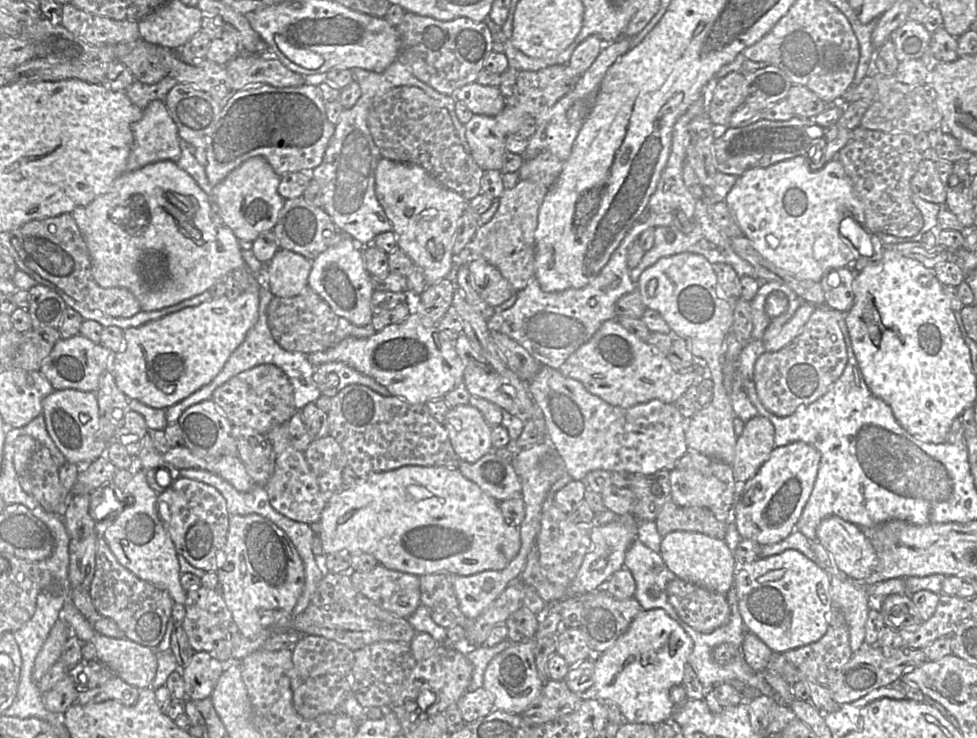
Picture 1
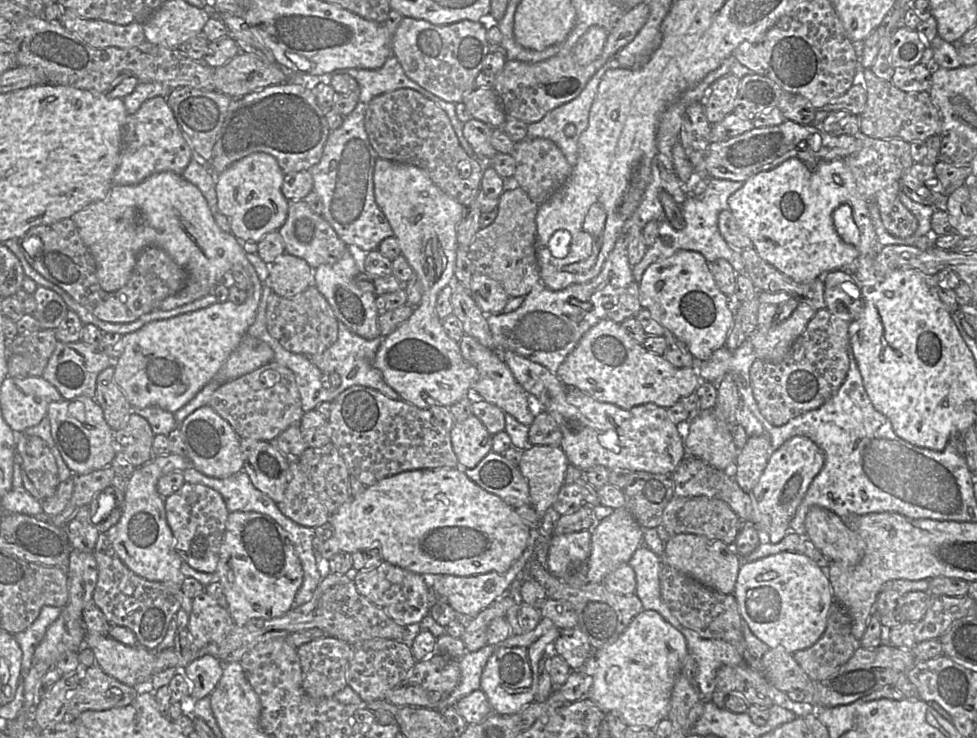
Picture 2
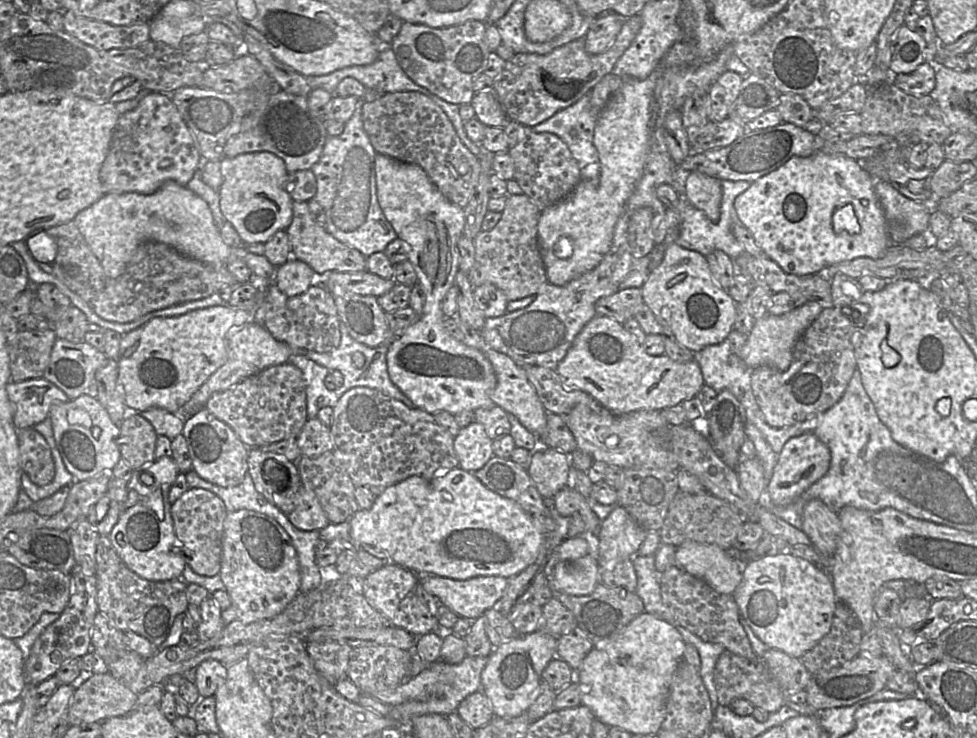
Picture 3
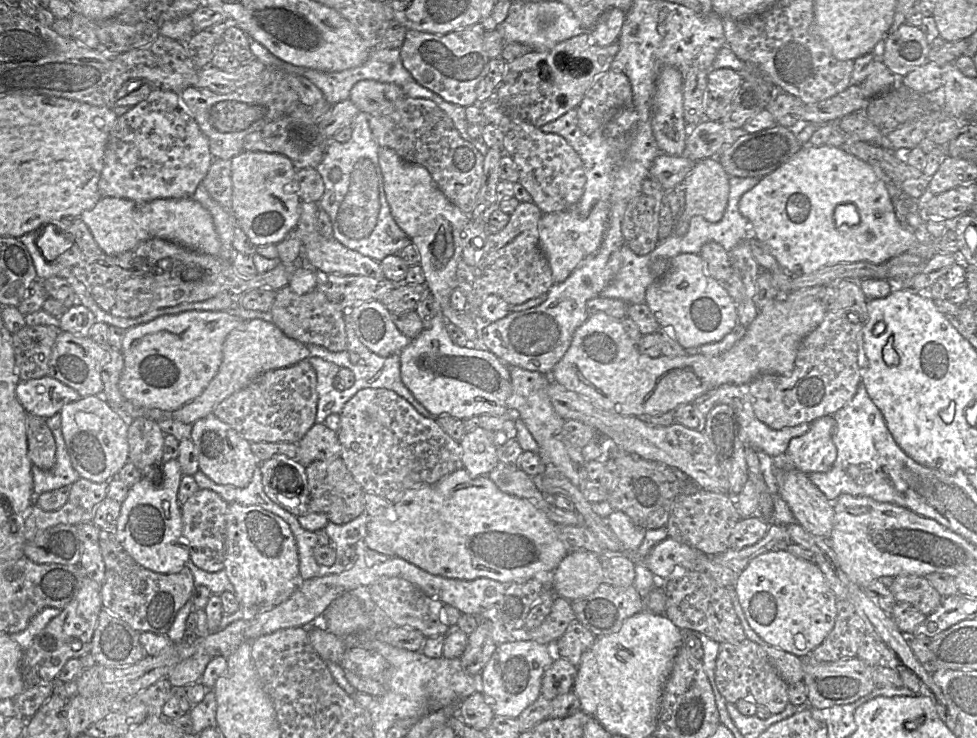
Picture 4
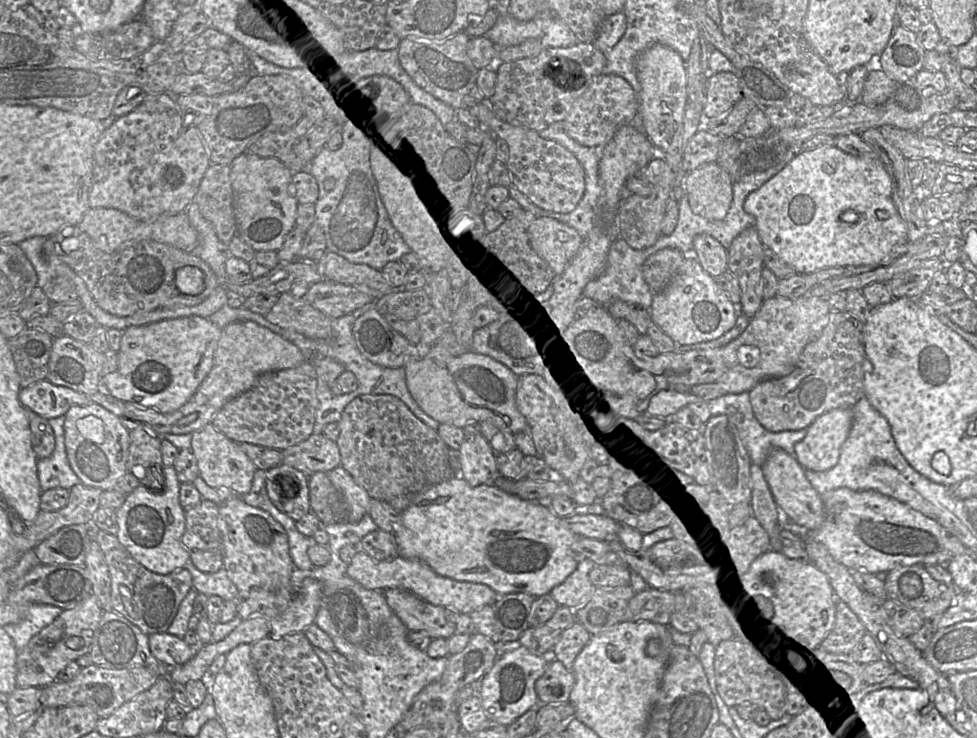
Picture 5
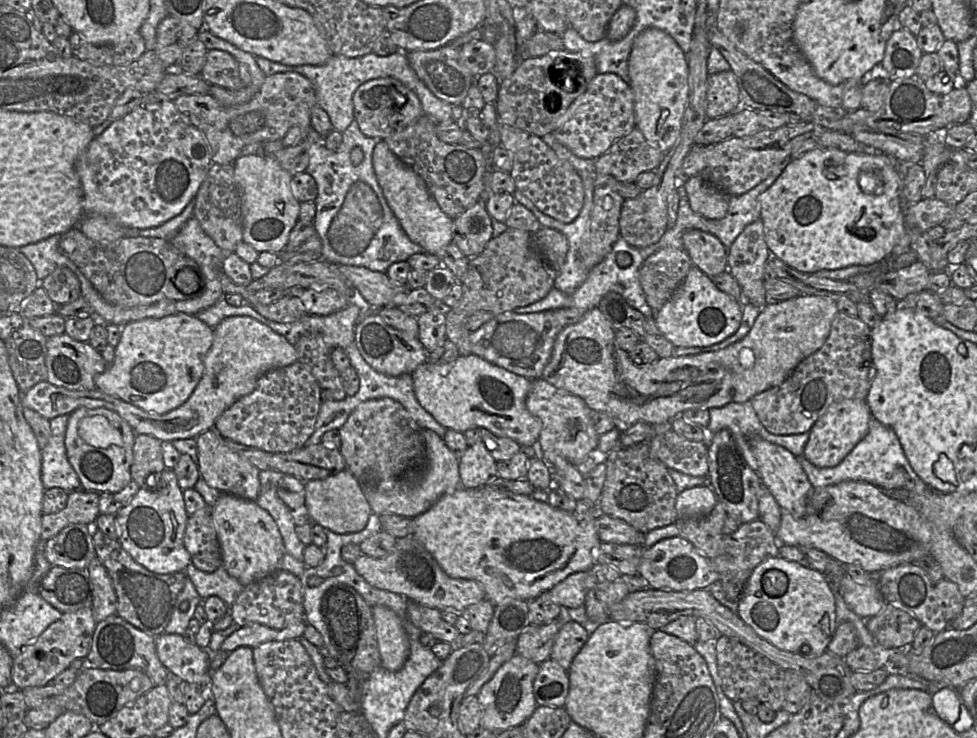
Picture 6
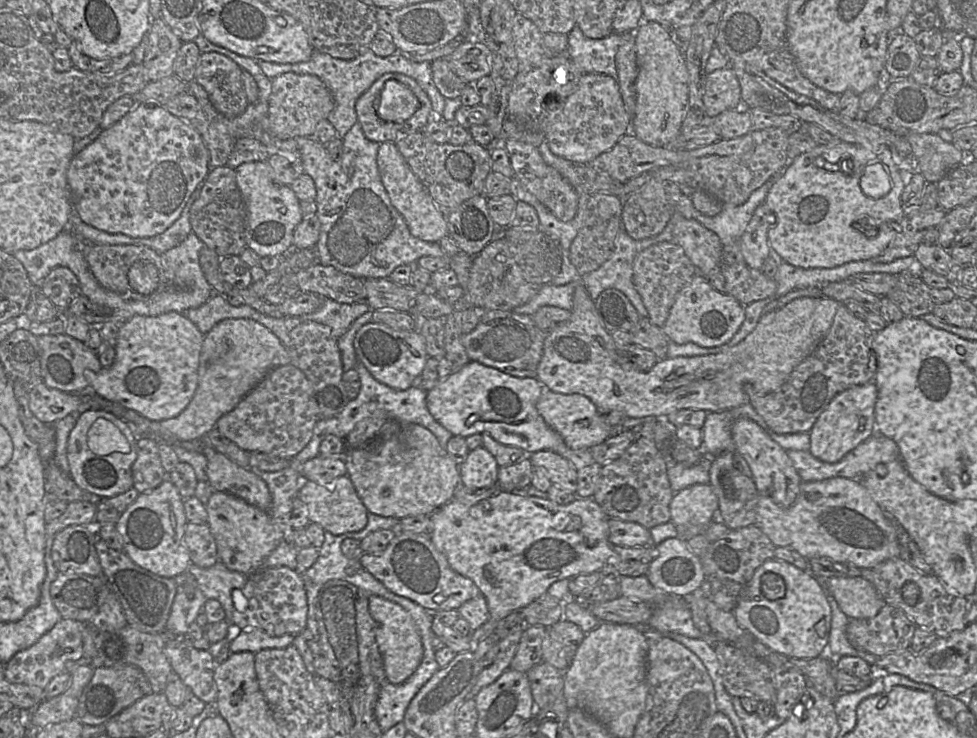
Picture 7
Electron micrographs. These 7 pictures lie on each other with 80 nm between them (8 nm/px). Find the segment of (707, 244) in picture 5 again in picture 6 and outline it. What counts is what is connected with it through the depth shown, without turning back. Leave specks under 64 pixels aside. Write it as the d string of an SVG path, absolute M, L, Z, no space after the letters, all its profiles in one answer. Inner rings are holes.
M698 229L683 234L684 250L694 266L713 278L728 269L728 249L713 234Z

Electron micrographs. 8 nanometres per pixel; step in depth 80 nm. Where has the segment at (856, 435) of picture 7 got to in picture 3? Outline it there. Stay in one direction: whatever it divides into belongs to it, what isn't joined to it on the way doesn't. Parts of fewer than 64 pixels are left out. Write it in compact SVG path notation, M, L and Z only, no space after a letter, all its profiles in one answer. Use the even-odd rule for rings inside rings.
M804 433L790 438L778 455L773 475L767 484L767 497L773 505L785 506L792 503L814 482L823 477L831 464L831 452L815 434Z

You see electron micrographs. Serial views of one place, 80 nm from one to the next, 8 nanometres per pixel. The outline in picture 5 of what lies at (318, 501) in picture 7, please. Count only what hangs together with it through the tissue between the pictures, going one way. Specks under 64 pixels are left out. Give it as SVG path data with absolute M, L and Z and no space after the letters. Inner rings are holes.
M341 466L327 472L334 487L342 494L348 507L348 521L359 522L369 511L371 497Z

